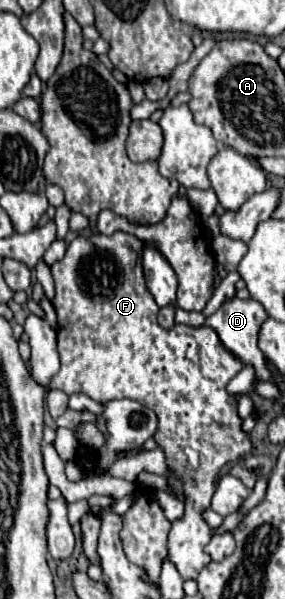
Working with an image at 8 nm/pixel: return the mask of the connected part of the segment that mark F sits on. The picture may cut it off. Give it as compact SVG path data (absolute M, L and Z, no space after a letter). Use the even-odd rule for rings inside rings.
M116 232L112 236L78 236L74 242L70 242L66 256L52 266L52 276L56 282L56 298L52 300L52 304L58 314L60 370L52 378L50 388L62 390L68 396L74 392L82 392L96 402L120 400L126 396L130 400L142 402L156 412L160 424L154 440L164 450L168 470L180 476L184 482L186 508L184 516L178 522L172 522L168 536L168 554L184 580L198 578L200 570L210 562L204 546L210 542L212 534L210 526L202 518L202 512L210 506L216 476L224 464L238 460L252 450L250 436L242 430L242 418L238 416L236 402L232 394L226 392L226 384L242 370L242 364L228 354L218 334L208 326L192 328L174 324L174 328L166 330L158 324L158 304L148 292L142 274L142 242L132 234ZM186 448L198 452L196 470L192 470L190 460L184 456Z

